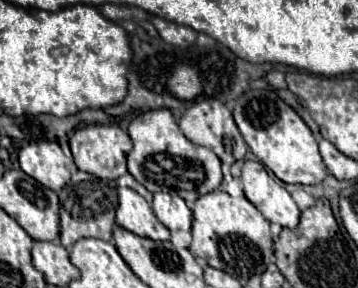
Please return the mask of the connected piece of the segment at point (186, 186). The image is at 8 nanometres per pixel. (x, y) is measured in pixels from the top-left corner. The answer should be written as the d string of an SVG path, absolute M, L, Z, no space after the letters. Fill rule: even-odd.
M168 108L148 110L134 118L128 126L128 136L132 138L132 152L128 154L128 172L144 184L150 192L176 192L186 200L188 206L202 196L212 192L222 182L220 158L204 146L192 144L182 130L174 114Z

